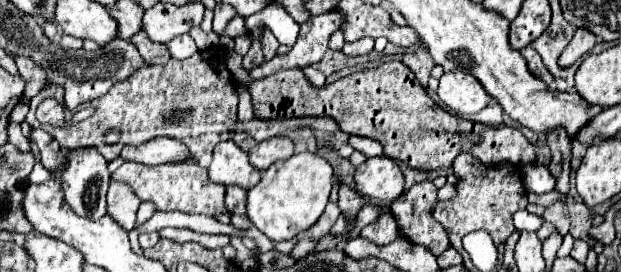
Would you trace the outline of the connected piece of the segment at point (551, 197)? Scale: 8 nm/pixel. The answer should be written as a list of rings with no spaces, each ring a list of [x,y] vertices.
[[[553,190],[552,192],[543,195],[532,194],[530,197],[531,202],[540,204],[543,207],[551,206],[554,202],[560,199],[562,199],[562,201],[565,201],[565,195],[560,194],[556,190]]]

